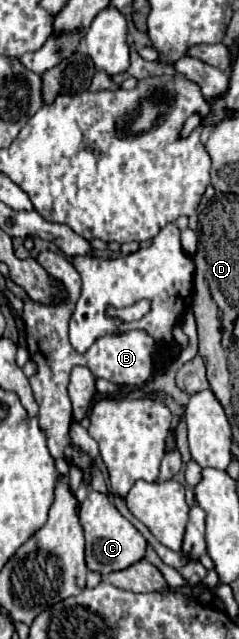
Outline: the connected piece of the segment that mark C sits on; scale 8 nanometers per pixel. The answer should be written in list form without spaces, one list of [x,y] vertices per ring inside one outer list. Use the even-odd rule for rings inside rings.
[[[91,489],[87,499],[81,505],[79,519],[81,519],[81,527],[85,531],[85,561],[87,561],[87,567],[91,571],[97,571],[103,577],[107,577],[111,571],[125,569],[125,567],[129,567],[129,565],[133,565],[133,563],[137,563],[139,559],[145,557],[147,541],[133,527],[133,523],[127,521],[117,511],[117,507],[109,501],[107,495]]]

